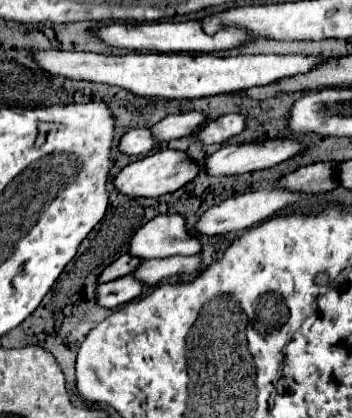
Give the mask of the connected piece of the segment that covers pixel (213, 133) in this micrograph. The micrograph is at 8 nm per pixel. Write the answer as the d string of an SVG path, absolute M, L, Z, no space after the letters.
M231 113L231 115L223 115L215 121L209 121L207 125L197 129L197 139L203 145L221 145L227 139L239 135L245 129L245 121L243 115L239 113Z

